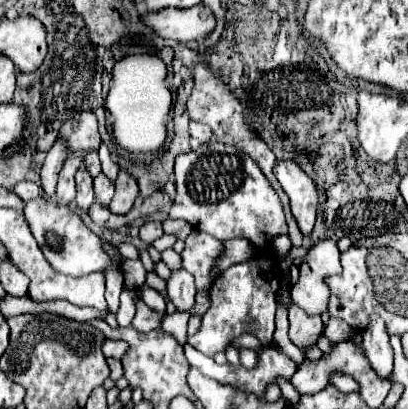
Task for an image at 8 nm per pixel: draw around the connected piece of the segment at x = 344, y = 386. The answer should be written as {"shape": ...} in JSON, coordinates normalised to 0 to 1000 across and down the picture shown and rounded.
{"shape":[[[816,912],[809,922],[809,936],[814,941],[824,941],[833,956],[843,956],[843,961],[853,961],[853,956],[877,956],[877,936],[858,922],[858,917],[848,917],[848,912]]]}

